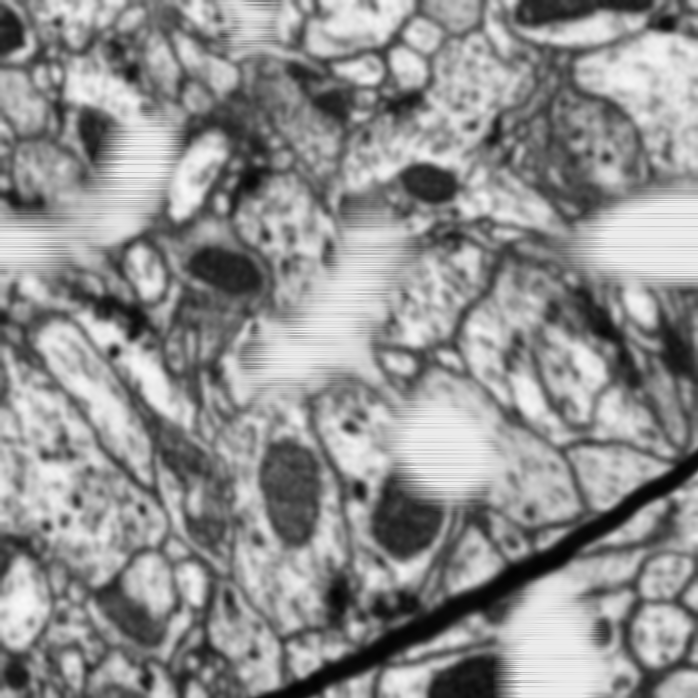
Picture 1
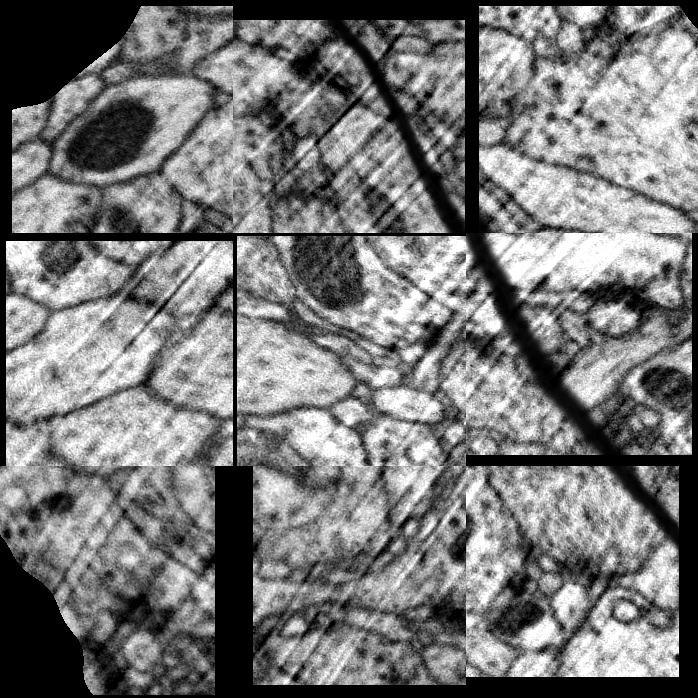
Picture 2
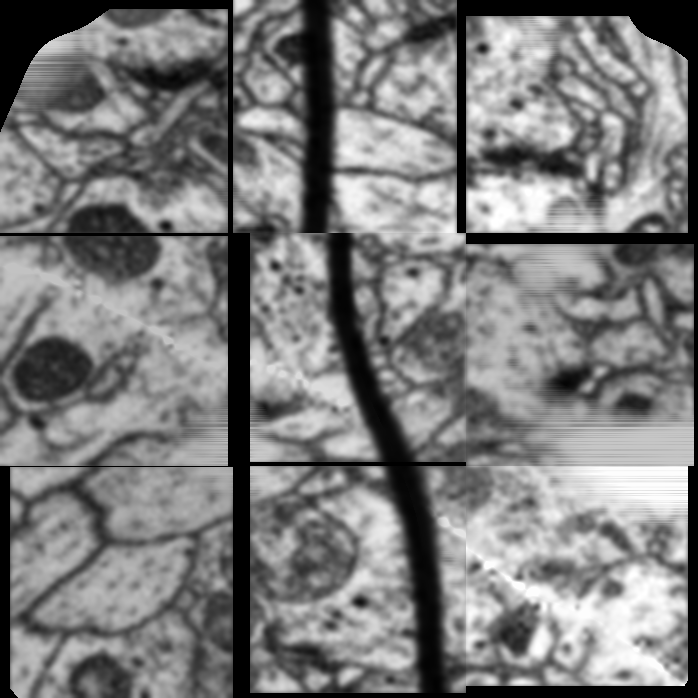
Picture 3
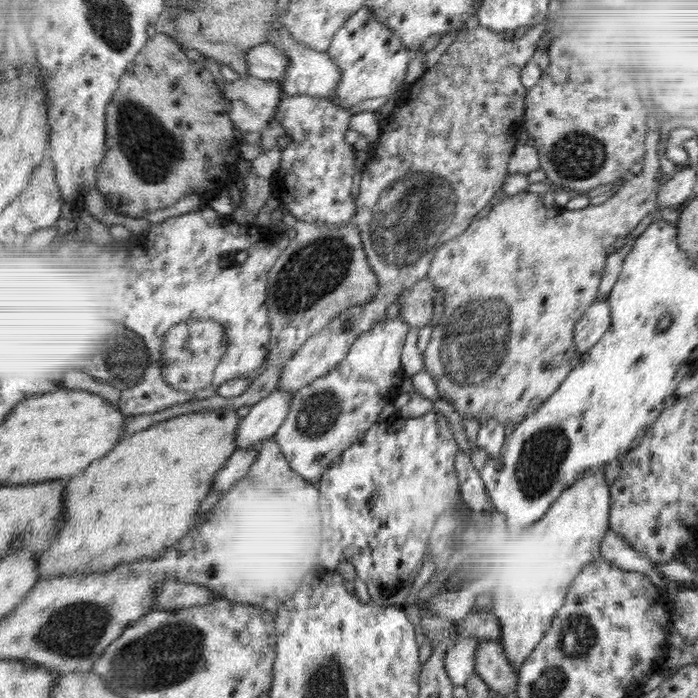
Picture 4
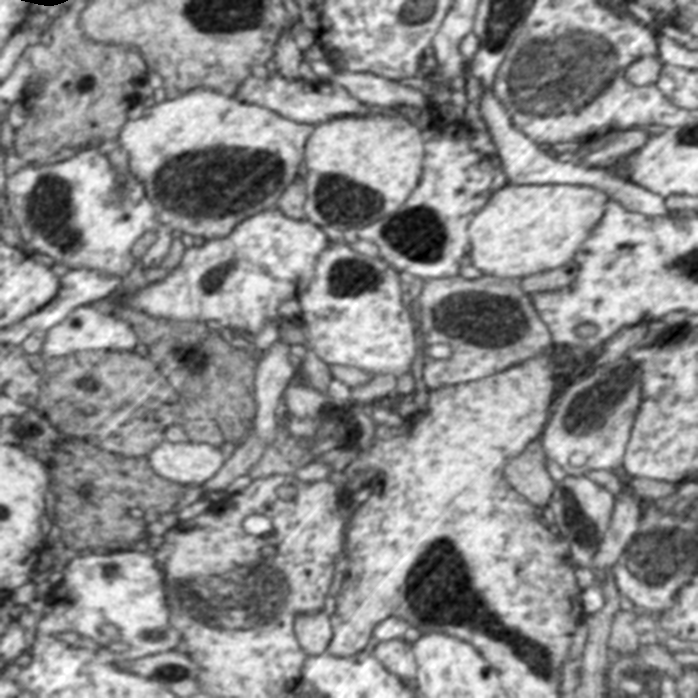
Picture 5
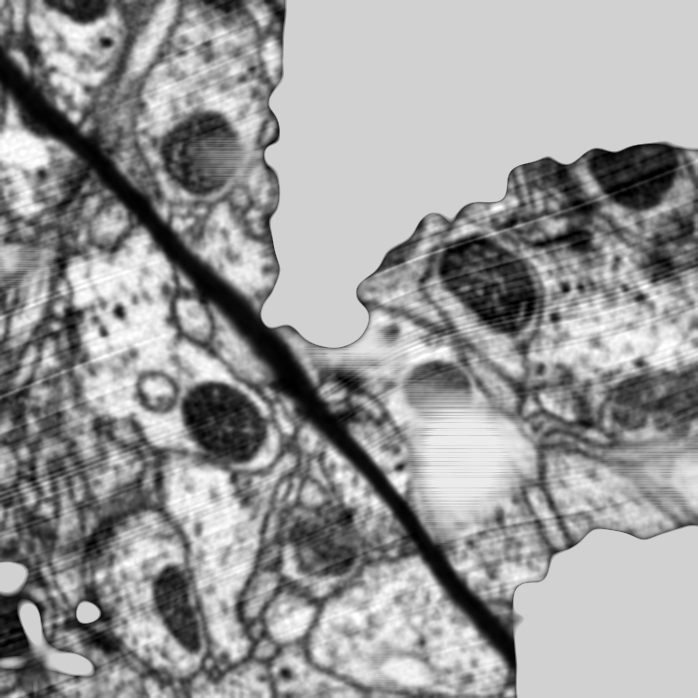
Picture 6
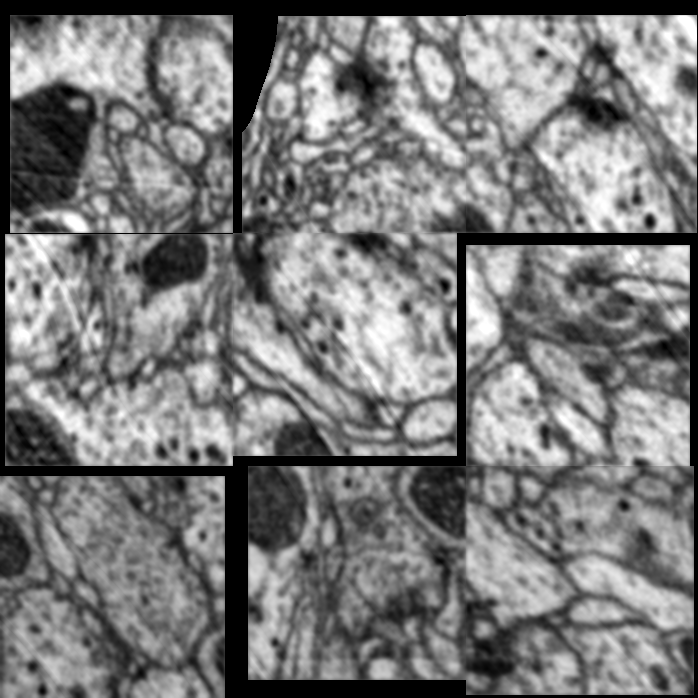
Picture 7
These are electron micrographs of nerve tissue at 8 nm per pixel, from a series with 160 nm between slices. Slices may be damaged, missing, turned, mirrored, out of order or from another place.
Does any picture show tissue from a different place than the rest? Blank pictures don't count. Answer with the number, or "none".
5

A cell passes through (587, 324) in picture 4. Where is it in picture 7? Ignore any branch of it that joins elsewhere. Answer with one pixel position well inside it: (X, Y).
(439, 81)

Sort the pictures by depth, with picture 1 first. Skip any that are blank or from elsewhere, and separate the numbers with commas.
1, 2, 3, 4, 6, 7

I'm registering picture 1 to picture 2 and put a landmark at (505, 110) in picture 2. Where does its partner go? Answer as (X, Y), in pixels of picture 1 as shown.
(136, 556)

